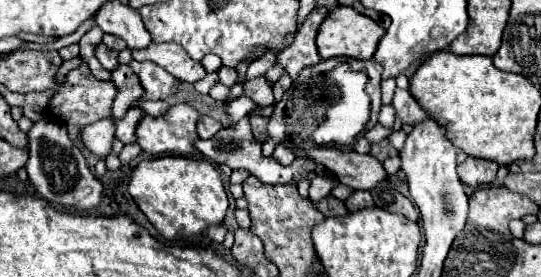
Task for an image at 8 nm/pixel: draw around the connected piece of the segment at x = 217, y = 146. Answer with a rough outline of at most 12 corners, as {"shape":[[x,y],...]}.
{"shape":[[249,120],[195,146],[209,160],[243,168],[263,184],[327,174],[311,158],[283,166],[263,156]]}

